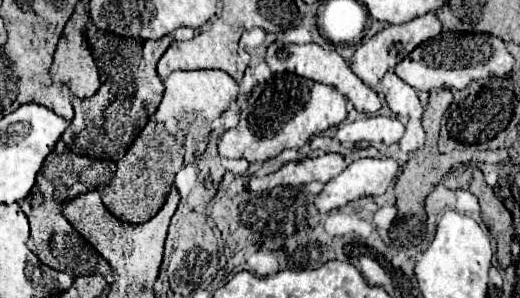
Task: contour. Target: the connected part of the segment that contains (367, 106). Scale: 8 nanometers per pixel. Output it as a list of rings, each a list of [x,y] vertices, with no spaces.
[[[275,41],[267,47],[267,55],[265,55],[265,61],[269,65],[269,69],[273,73],[295,73],[299,77],[305,77],[305,79],[311,79],[311,81],[317,81],[317,83],[325,83],[325,85],[331,85],[331,87],[337,87],[345,97],[349,97],[349,101],[355,105],[355,109],[359,113],[367,113],[367,115],[373,115],[377,113],[381,107],[379,107],[379,97],[377,93],[367,87],[353,71],[349,61],[343,59],[343,55],[339,55],[337,51],[327,51],[323,49],[321,45],[317,43],[307,43],[307,45],[295,45],[295,43],[283,43],[283,41]]]

